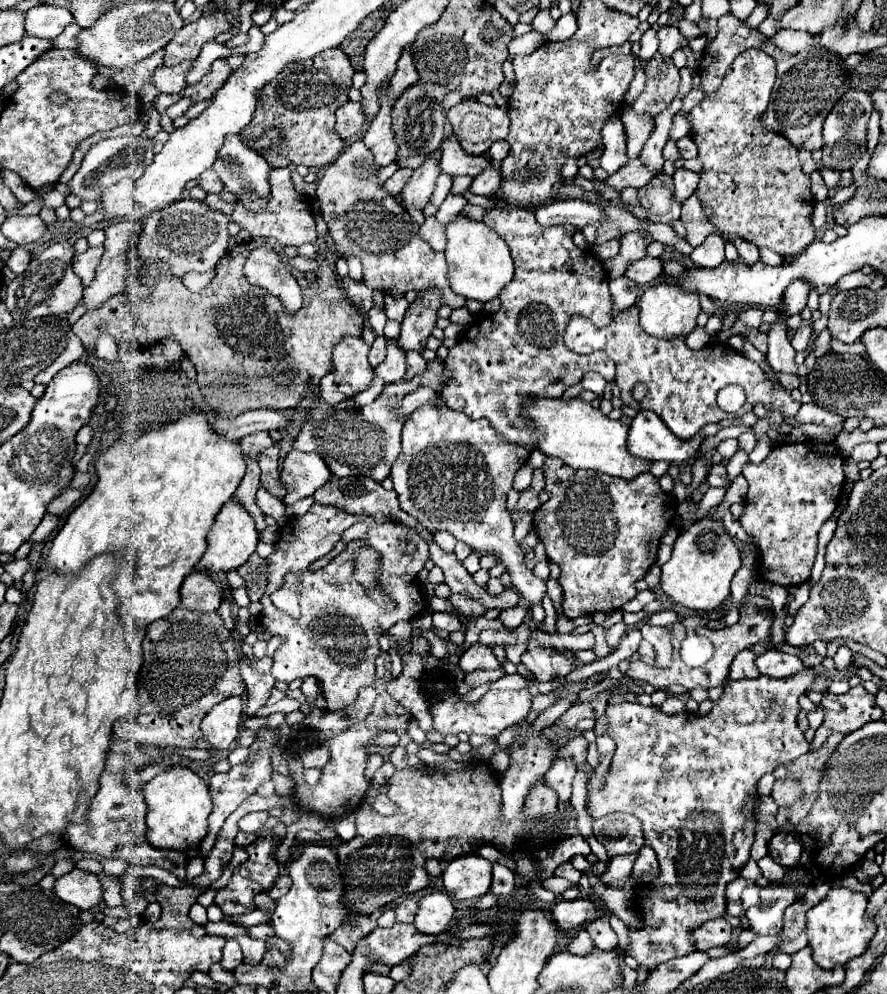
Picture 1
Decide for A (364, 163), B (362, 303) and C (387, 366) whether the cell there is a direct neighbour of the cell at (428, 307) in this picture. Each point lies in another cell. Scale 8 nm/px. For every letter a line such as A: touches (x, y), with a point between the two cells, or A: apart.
A: touches (437, 290)
B: apart
C: touches (400, 346)

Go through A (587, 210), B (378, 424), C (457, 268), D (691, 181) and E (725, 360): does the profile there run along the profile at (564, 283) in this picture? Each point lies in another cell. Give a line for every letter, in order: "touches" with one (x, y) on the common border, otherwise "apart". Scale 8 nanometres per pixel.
A: touches (551, 226)
B: touches (445, 368)
C: touches (509, 252)
D: apart
E: touches (586, 318)

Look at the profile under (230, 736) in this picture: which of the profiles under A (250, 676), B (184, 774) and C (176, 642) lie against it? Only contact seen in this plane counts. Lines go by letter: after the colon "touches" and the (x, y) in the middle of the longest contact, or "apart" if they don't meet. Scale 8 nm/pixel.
A: touches (243, 707)
B: apart
C: touches (212, 707)

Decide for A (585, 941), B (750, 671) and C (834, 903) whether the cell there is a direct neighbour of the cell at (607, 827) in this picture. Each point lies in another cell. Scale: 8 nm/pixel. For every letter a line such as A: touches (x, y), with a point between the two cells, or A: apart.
A: apart
B: apart
C: apart

